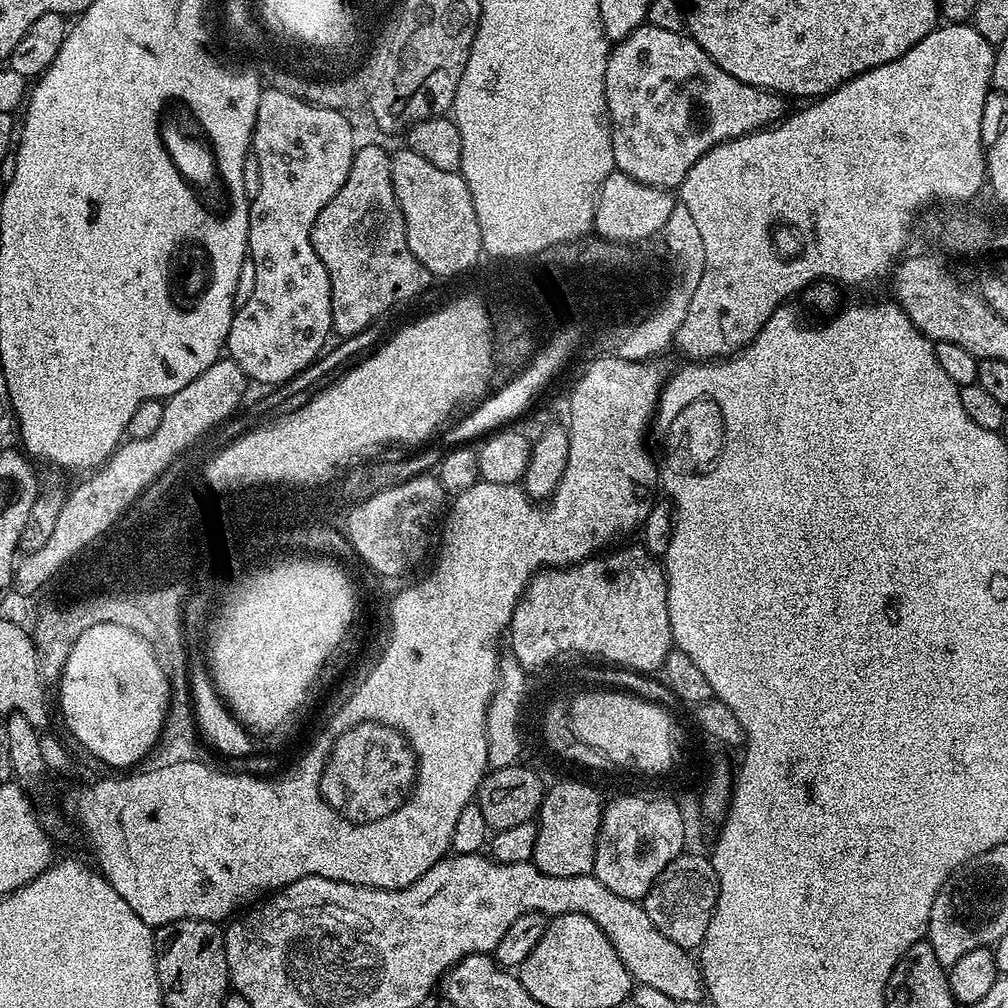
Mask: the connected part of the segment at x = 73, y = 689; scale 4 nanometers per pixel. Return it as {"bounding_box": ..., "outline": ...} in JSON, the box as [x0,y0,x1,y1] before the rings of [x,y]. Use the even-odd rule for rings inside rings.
{"bounding_box":[58,623,170,768],"outline":[[[100,623],[75,640],[58,681],[65,729],[113,768],[143,761],[157,743],[170,704],[170,686],[156,652],[128,626]]]}

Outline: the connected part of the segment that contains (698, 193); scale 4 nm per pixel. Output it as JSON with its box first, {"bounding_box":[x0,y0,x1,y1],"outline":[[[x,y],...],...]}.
{"bounding_box":[675,23,994,358],"outline":[[[971,23],[938,26],[922,42],[918,42],[902,58],[886,62],[874,70],[866,70],[853,80],[838,86],[835,92],[828,92],[811,101],[812,108],[800,108],[796,116],[785,115],[779,122],[759,131],[749,132],[739,140],[724,140],[709,150],[706,156],[698,158],[686,174],[682,185],[682,203],[686,210],[694,214],[694,223],[702,234],[702,250],[706,266],[702,270],[700,283],[692,292],[692,301],[684,311],[684,322],[678,326],[675,347],[684,348],[688,358],[727,358],[734,350],[745,348],[748,341],[756,337],[769,318],[772,309],[781,307],[792,295],[803,293],[805,287],[827,278],[837,286],[844,284],[872,284],[893,271],[894,262],[901,259],[906,243],[910,222],[917,213],[933,201],[937,205],[960,206],[965,203],[964,196],[976,196],[980,192],[982,180],[982,145],[980,141],[980,113],[992,82],[994,46],[978,34]]]}

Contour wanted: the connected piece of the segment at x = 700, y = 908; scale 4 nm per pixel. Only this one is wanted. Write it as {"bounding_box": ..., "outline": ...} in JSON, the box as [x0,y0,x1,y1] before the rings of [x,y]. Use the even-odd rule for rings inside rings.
{"bounding_box":[642,854,718,951],"outline":[[[688,854],[675,856],[662,870],[642,901],[650,922],[675,945],[688,951],[699,949],[709,929],[710,918],[717,906],[718,874],[711,859],[691,860]]]}

